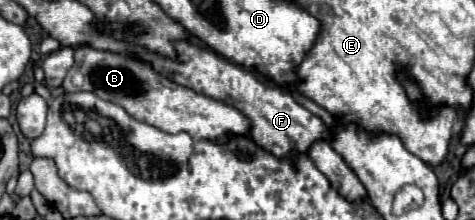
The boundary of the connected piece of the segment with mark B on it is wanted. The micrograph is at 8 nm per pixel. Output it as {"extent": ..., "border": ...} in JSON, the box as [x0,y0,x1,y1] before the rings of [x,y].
{"extent":[62,45,250,141],"border":[[[80,45],[74,49],[74,65],[68,71],[62,87],[68,93],[76,93],[76,91],[92,91],[98,97],[106,99],[106,101],[114,101],[116,105],[124,107],[134,119],[148,123],[152,127],[158,127],[160,131],[166,133],[180,133],[186,131],[190,133],[190,137],[194,137],[194,141],[230,141],[230,137],[248,137],[250,135],[250,119],[236,107],[226,105],[224,101],[194,93],[194,89],[182,89],[182,85],[174,85],[174,81],[166,81],[166,77],[162,77],[162,73],[154,73],[154,69],[150,69],[150,65],[142,65],[142,61],[130,61],[130,57],[126,57],[126,53],[106,53],[104,49],[94,49],[90,45]]]}

